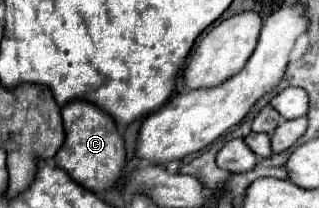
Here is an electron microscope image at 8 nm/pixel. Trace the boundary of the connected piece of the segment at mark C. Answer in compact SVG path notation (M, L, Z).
M72 100L64 104L62 118L64 118L66 140L54 156L56 166L66 170L70 178L74 178L88 190L98 192L110 188L120 178L126 160L124 140L116 128L114 118L88 100Z

